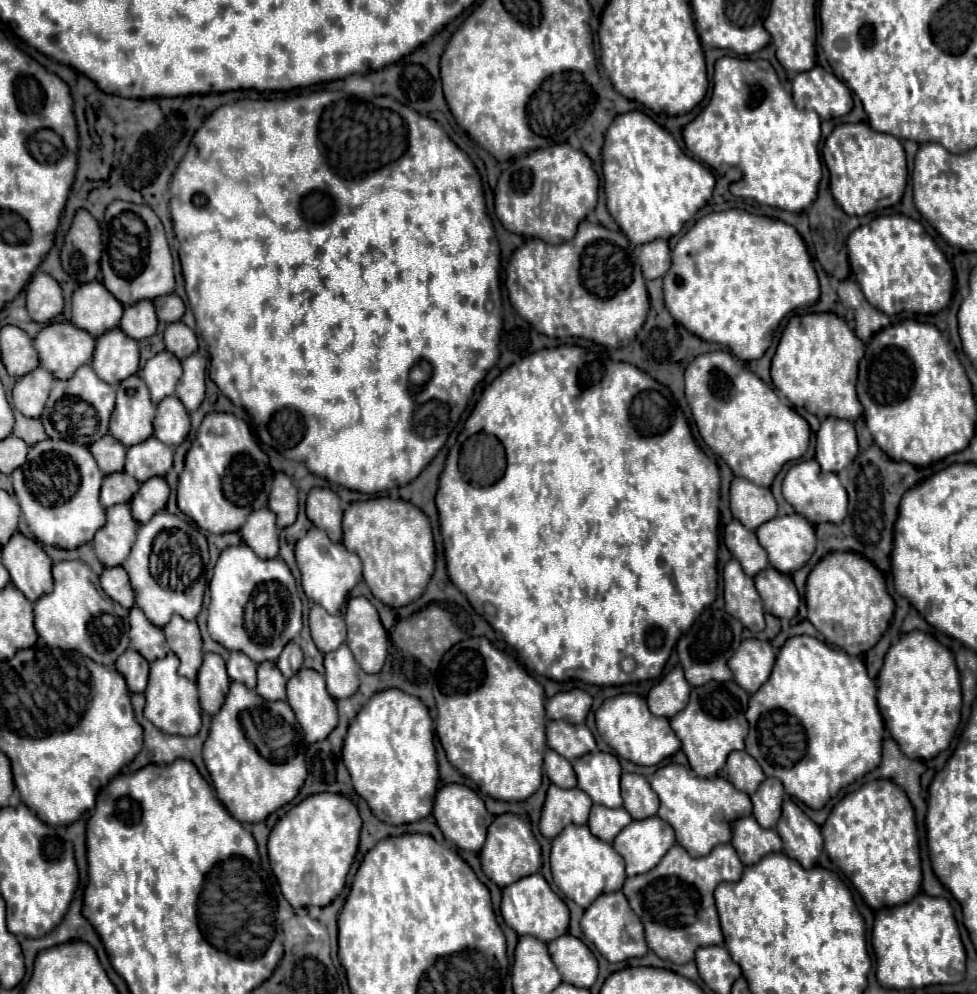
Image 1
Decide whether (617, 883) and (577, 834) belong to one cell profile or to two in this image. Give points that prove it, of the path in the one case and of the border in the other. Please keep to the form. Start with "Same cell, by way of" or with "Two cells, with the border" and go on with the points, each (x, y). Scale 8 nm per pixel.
Same cell, by way of (614, 869), (603, 847), (586, 836)

